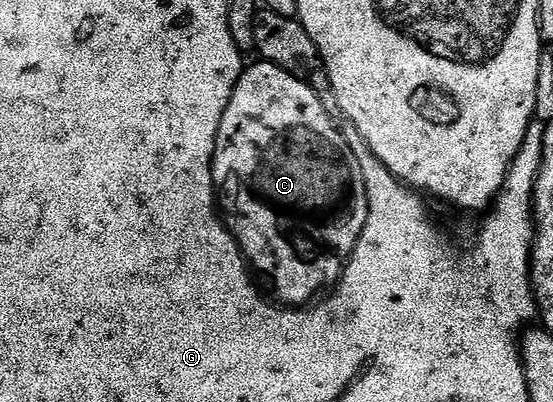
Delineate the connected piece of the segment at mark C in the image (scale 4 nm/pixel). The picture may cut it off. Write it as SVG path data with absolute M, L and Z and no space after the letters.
M257 63L251 68L250 65L243 67L242 76L236 82L236 90L232 90L228 110L224 110L224 118L220 118L220 130L216 134L216 150L214 151L216 204L220 209L226 229L233 234L234 241L238 243L238 249L245 256L247 265L256 273L257 279L261 281L264 288L264 283L266 283L265 291L279 305L306 306L317 301L323 293L337 285L342 278L342 271L346 269L346 264L350 261L350 255L356 250L356 244L360 242L362 231L368 222L368 194L364 186L364 174L360 174L360 162L356 162L356 154L352 154L348 142L344 142L341 127L336 123L335 117L328 115L324 110L320 98L314 93L309 83L271 64Z

